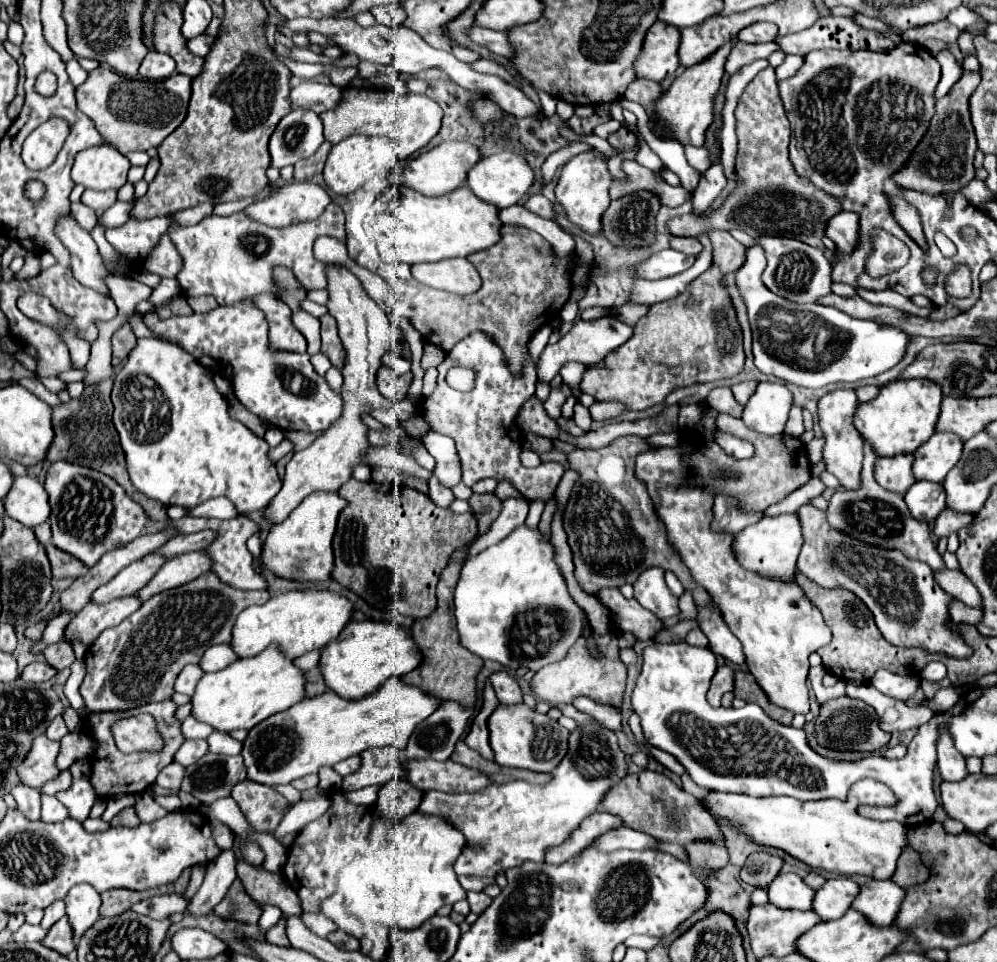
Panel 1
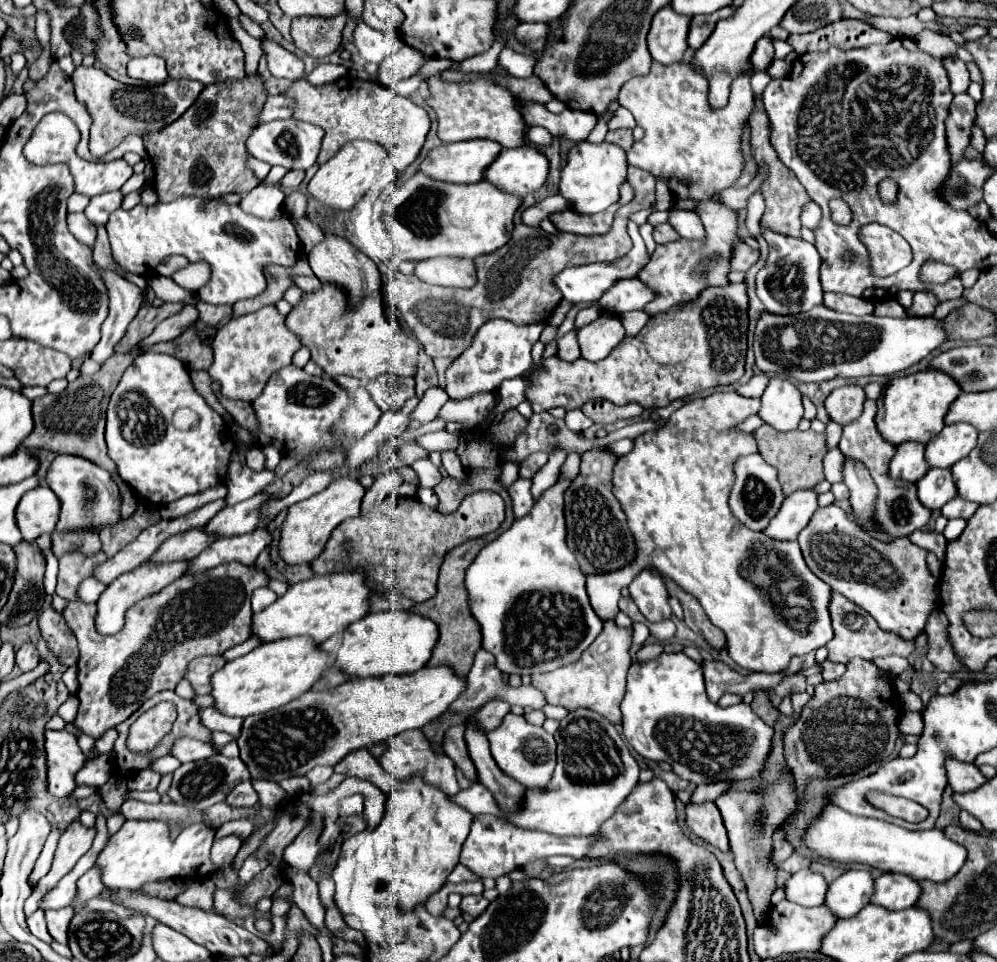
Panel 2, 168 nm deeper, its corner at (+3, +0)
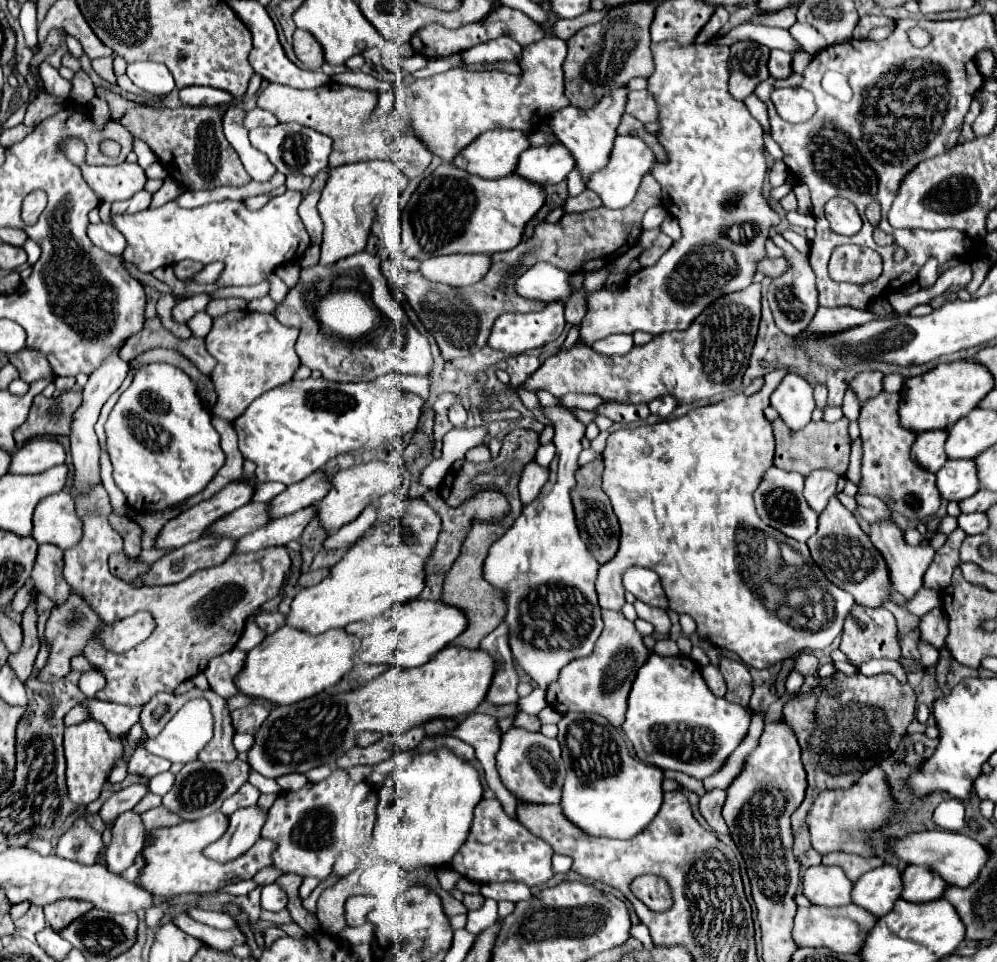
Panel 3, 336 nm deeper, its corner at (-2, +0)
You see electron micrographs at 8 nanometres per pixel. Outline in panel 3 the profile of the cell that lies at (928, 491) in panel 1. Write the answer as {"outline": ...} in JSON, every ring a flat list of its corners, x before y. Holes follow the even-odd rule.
{"outline":[[948,460,936,474,940,496,946,500,964,500,980,490,974,460]]}

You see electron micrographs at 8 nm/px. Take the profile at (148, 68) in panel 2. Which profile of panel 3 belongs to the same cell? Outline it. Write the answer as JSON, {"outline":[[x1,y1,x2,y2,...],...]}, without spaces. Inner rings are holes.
{"outline":[[156,62,128,64,126,74,140,90,146,90,150,94,166,96,166,94,174,92,174,88,176,88,172,74,168,72,168,68,164,68,164,64,156,64]]}

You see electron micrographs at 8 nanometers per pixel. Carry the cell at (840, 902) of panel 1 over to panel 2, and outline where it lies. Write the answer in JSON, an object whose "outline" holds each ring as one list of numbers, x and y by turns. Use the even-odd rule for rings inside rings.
{"outline":[[847,870,829,884,825,906,831,908,837,918,851,918,869,902,871,894,873,876,867,870]]}

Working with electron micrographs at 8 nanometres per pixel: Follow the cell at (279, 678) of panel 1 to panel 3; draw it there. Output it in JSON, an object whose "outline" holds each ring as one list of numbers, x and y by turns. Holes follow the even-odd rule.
{"outline":[[282,626,248,652,246,666,236,678,236,684,246,696,260,696,280,706,296,704,336,686,342,676,352,670,354,660,354,638,344,628,334,628,312,636,304,630]]}

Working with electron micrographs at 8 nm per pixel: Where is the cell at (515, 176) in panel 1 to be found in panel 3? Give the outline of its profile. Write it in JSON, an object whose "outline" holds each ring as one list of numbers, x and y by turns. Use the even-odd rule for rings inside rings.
{"outline":[[562,142,542,144,536,148,528,148,520,154,518,174,536,184,558,184,566,180,566,176,576,166,576,160]]}

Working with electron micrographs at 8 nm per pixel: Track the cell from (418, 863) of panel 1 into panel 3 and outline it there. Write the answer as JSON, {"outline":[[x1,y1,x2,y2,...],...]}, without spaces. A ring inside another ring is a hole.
{"outline":[[438,746,430,752,416,752,406,768,392,770,384,780,384,784,378,788,378,794,380,794,380,802,378,802,378,818,374,826,373,842,380,844,382,856,386,856,388,862,394,862,406,870,416,870,416,868,434,870,446,864,448,860,452,860,452,856,464,844,470,832,474,806,482,800,482,784,472,764,456,756,450,748]]}

